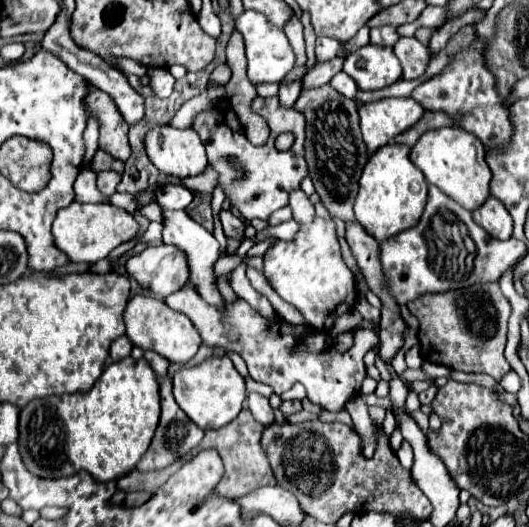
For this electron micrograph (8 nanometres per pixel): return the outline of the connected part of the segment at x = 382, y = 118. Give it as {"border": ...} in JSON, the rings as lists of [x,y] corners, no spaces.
{"border":[[[382,98],[362,104],[358,112],[362,136],[372,154],[386,146],[394,136],[414,126],[426,110],[412,98]]]}

